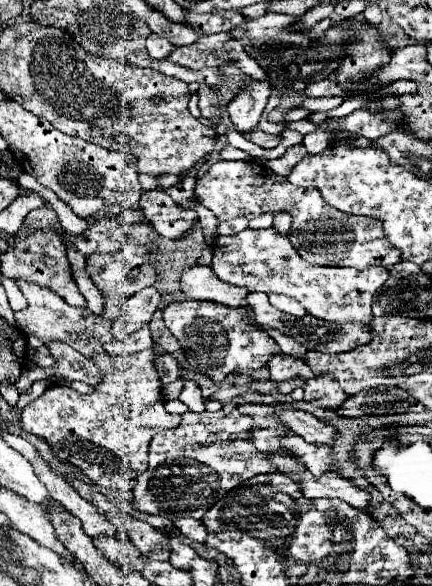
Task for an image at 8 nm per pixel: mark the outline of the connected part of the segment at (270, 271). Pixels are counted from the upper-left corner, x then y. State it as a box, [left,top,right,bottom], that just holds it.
[211,229,389,323]

